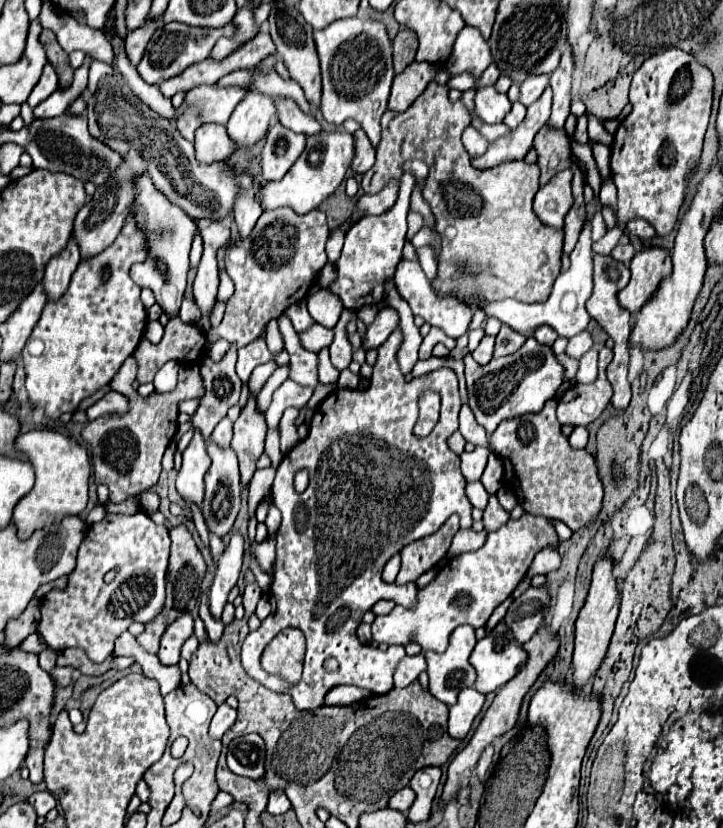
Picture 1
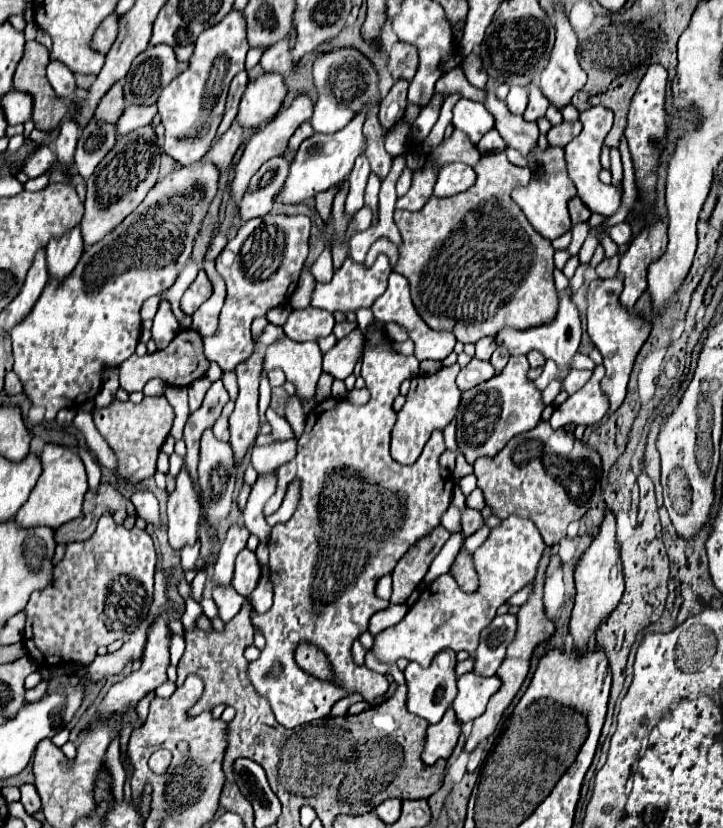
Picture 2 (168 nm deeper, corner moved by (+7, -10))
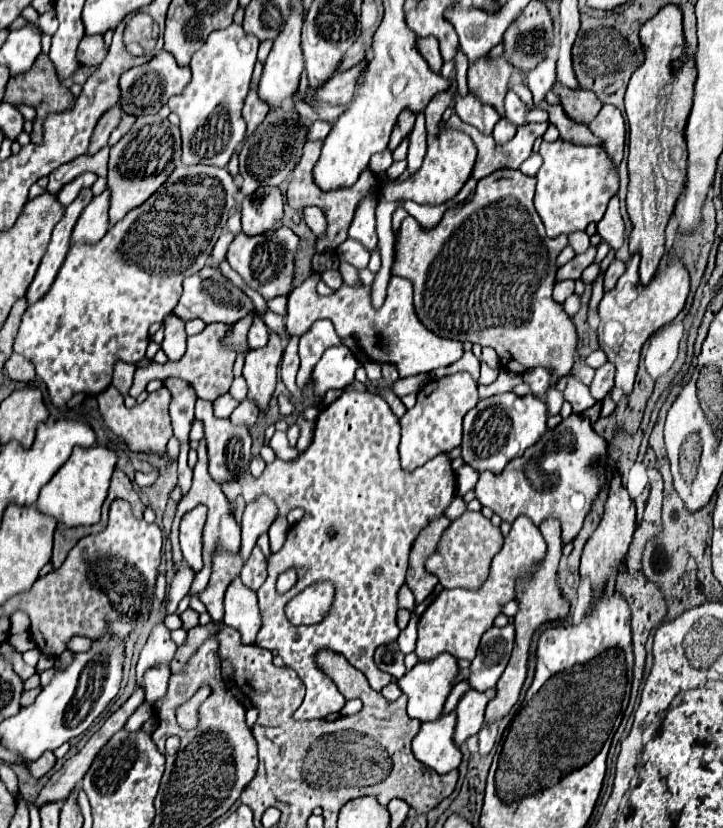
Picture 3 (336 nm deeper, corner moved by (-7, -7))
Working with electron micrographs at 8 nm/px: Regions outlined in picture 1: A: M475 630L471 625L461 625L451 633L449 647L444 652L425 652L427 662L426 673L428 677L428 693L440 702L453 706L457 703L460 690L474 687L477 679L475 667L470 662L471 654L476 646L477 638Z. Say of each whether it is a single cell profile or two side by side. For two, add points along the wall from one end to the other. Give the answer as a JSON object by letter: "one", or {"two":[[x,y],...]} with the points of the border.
{"A":"one"}

